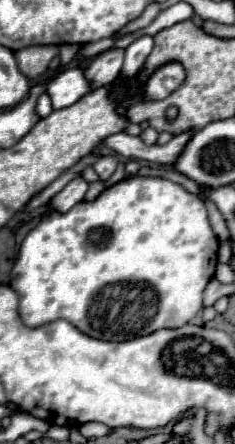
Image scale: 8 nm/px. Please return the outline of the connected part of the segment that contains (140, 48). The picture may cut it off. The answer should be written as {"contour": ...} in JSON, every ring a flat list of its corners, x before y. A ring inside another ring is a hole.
{"contour":[[143,35,143,37,135,39,125,49,125,63,123,63,123,69,121,69,121,77,135,75,143,67,143,63,145,63,147,55,151,53,151,49,153,49,153,37,151,35]]}

